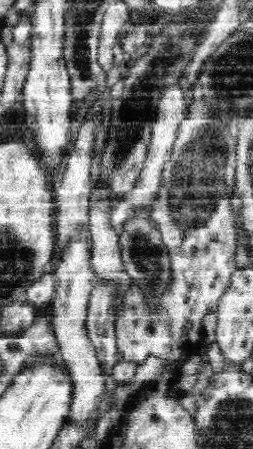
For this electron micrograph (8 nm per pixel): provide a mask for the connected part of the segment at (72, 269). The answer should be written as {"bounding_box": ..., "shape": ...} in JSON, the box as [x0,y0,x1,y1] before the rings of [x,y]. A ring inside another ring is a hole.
{"bounding_box":[53,237,105,425],"shape":[[[87,237],[74,241],[64,253],[62,264],[53,271],[57,287],[54,297],[54,330],[60,345],[59,357],[64,359],[66,371],[71,380],[70,411],[73,420],[78,425],[90,421],[90,414],[98,406],[100,396],[105,389],[104,372],[97,357],[93,342],[85,330],[85,317],[87,317],[87,297],[91,289],[92,266],[89,265],[89,250],[87,250]]]}

